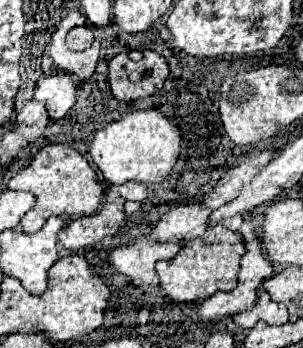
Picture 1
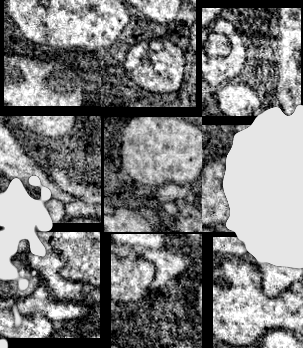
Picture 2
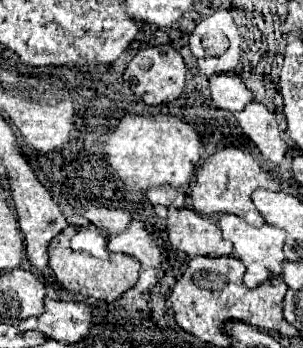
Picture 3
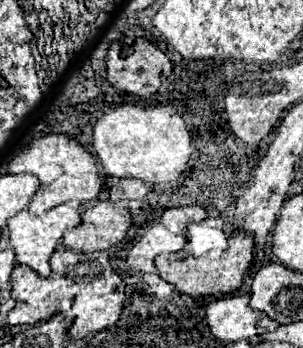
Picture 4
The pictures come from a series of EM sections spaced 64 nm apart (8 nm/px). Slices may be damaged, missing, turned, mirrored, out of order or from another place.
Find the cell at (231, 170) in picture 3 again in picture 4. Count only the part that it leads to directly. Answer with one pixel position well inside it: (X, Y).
(65, 170)

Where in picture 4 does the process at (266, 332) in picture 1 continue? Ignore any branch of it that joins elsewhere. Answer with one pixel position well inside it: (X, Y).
(301, 335)

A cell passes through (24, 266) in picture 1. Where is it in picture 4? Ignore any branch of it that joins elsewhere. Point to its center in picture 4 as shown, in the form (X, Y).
(33, 238)

